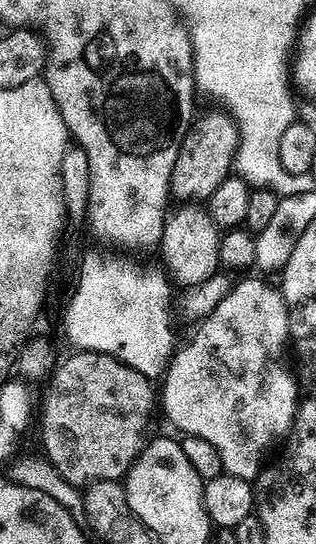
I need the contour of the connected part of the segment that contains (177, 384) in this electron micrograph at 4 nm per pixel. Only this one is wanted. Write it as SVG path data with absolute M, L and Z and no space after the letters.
M254 275L243 276L246 277L243 281L235 280L231 284L224 299L212 307L203 321L197 322L195 329L198 330L191 335L190 342L174 358L169 358L160 381L160 409L166 412L167 419L179 429L179 434L199 437L212 443L220 455L224 473L253 482L264 468L266 452L274 444L277 446L294 426L300 386L291 366L290 369L286 366L290 341L286 301L275 286L273 289L268 282L257 281L250 276Z

